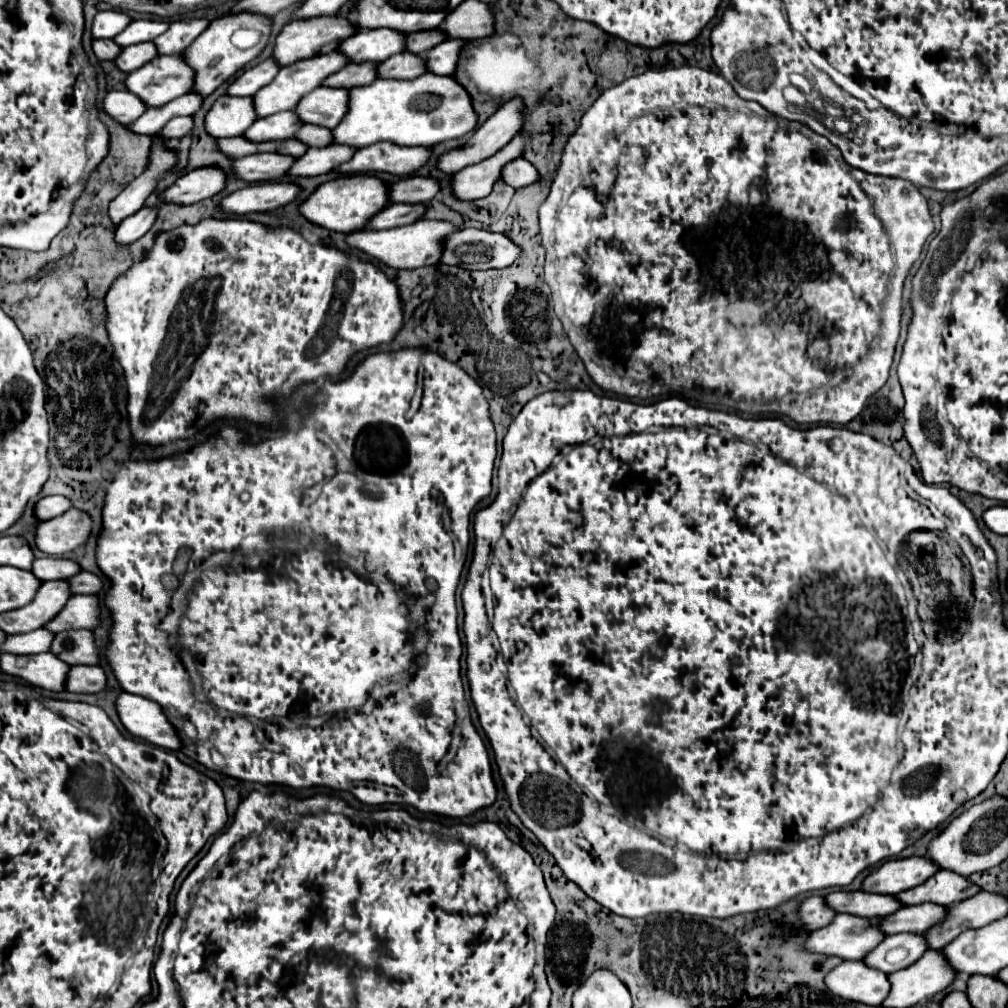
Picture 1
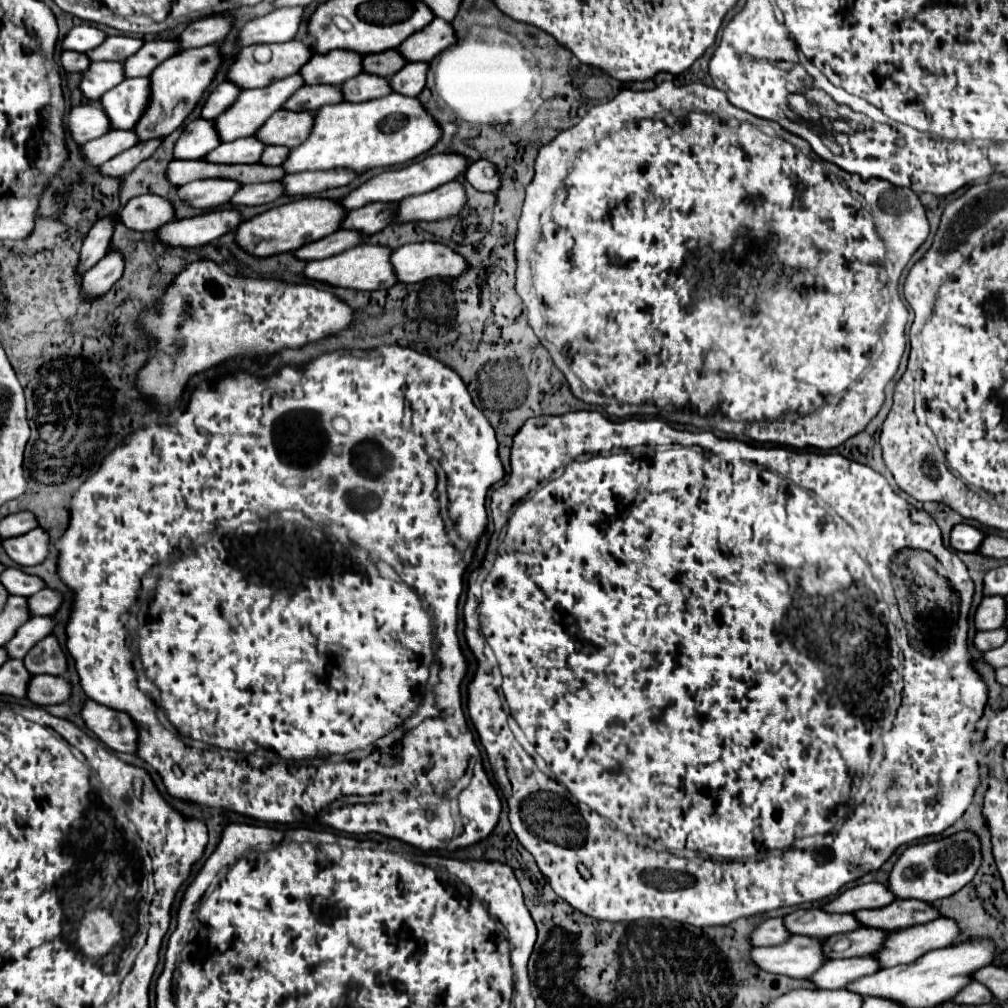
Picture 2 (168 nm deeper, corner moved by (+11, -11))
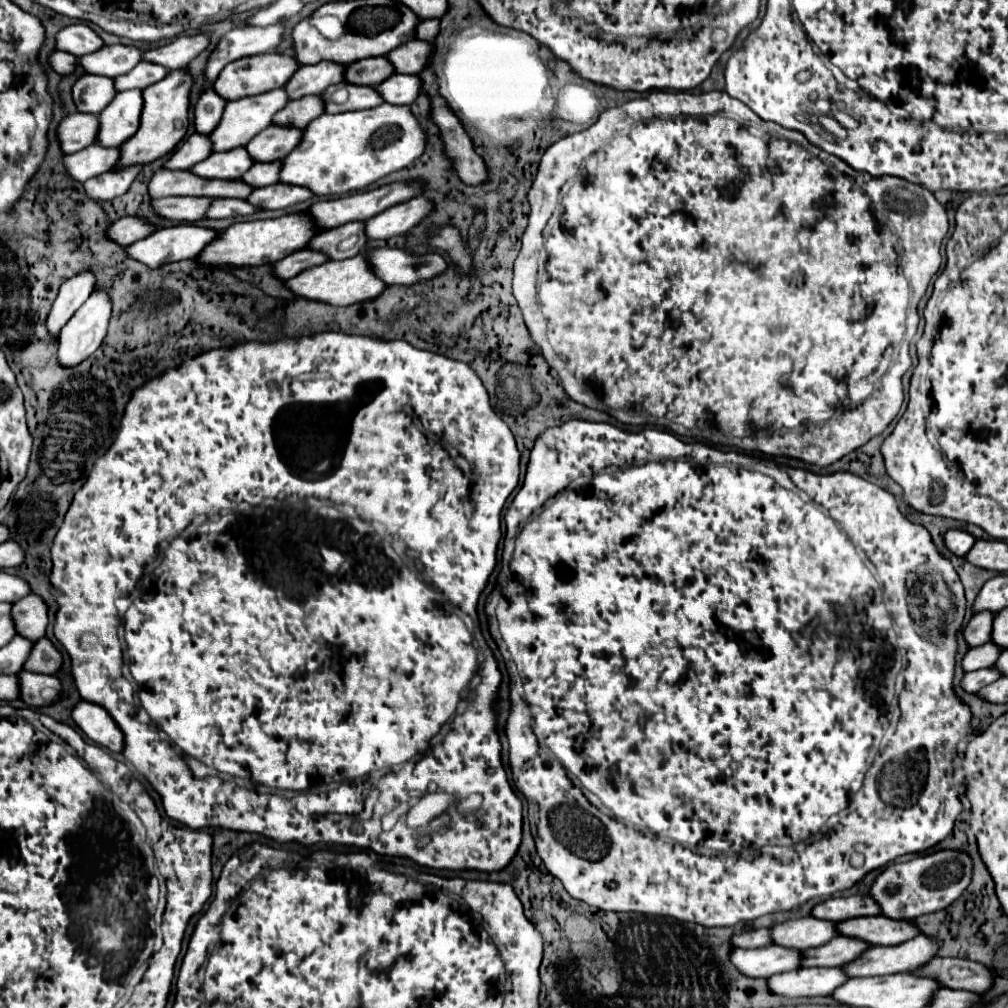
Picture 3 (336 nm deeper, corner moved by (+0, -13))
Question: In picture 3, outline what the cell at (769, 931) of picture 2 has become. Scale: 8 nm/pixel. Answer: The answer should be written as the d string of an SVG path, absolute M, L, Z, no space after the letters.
M760 928L760 930L752 930L752 932L744 932L732 938L732 944L736 948L760 948L760 946L770 946L772 944L772 936L770 936L770 928Z

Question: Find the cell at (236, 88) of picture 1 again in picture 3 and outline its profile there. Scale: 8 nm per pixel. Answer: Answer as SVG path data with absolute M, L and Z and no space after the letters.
M208 88L194 110L194 118L196 118L196 132L200 134L210 134L214 130L214 126L220 122L220 116L224 114L226 108L226 100L214 92L214 88Z

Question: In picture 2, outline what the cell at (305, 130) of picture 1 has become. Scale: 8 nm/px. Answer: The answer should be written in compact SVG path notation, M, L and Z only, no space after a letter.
M267 146L259 158L259 164L277 166L287 158L287 154L289 154L289 148L285 148L285 146Z

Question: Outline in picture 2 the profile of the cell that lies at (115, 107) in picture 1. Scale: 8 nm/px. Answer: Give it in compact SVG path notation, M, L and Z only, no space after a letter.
M77 106L67 116L67 130L75 144L85 144L109 132L109 120L99 106Z

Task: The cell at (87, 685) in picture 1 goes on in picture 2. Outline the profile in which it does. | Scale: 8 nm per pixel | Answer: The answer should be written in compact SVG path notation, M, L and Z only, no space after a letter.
M49 674L31 676L27 684L27 698L37 706L61 704L69 698L69 680L63 676Z

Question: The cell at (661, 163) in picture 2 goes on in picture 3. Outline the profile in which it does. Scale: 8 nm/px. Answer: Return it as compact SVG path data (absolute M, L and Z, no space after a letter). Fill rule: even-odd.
M654 90L646 96L646 98L636 98L636 100L630 100L626 102L624 106L618 106L618 108L612 108L612 110L606 110L600 114L600 118L584 132L578 132L578 134L570 134L566 138L560 138L558 142L554 142L542 156L540 160L540 168L538 168L538 174L532 182L532 188L528 192L528 200L530 200L530 218L528 218L528 228L522 236L522 250L516 258L516 264L514 264L514 296L522 308L522 314L524 314L524 322L534 338L534 342L540 346L544 358L548 360L548 364L552 366L562 384L564 384L564 390L570 394L570 398L574 398L576 402L588 406L588 408L600 408L600 410L608 410L608 414L612 414L616 420L624 422L624 424L656 424L656 426L664 426L680 436L692 436L692 438L698 438L698 440L704 440L704 442L710 442L710 444L732 444L736 448L742 448L742 450L758 450L758 452L764 452L768 456L790 456L790 458L800 458L804 462L810 462L810 464L818 464L818 466L828 466L836 460L840 460L842 456L846 456L848 452L860 448L862 444L866 444L870 438L882 434L886 430L886 426L896 418L896 414L900 412L900 406L904 402L904 386L902 386L902 376L906 374L906 370L911 368L912 360L909 353L909 346L917 332L920 318L916 316L916 304L924 296L926 292L926 286L932 278L934 272L938 272L940 268L940 244L948 232L948 218L946 218L946 210L944 206L934 198L932 192L920 188L918 184L912 184L904 178L898 178L898 176L878 176L878 178L872 178L870 174L866 172L858 172L858 170L852 170L848 168L840 158L832 156L832 154L826 154L824 150L812 146L808 142L808 138L802 134L802 132L796 132L796 130L786 130L774 122L764 122L762 118L758 118L748 106L744 106L742 102L730 98L726 92L704 92L700 94L691 93L691 91L670 91L670 90ZM876 212L880 216L886 216L886 222L892 222L892 228L896 230L896 234L900 236L900 240L904 242L904 268L900 266L900 256L896 252L896 244L898 244L898 238L894 234L894 230L890 230L890 226L886 226L884 222L880 222L880 218L876 216Z

